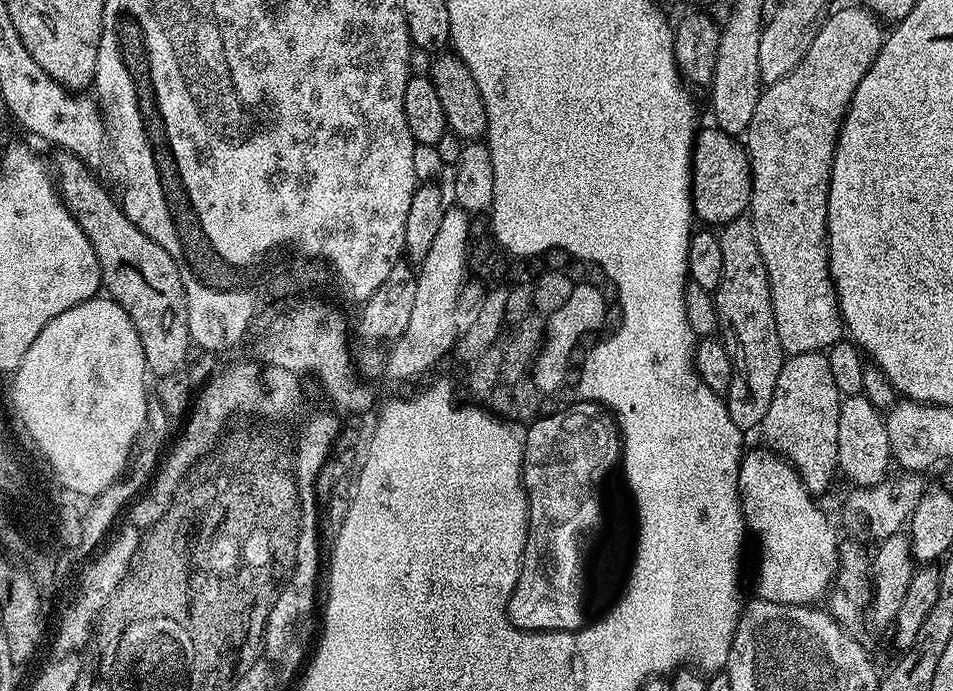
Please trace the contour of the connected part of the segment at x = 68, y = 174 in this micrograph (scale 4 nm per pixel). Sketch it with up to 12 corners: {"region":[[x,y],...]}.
{"region":[[56,152],[55,182],[126,310],[149,373],[185,367],[174,258],[130,222],[93,169]]}

